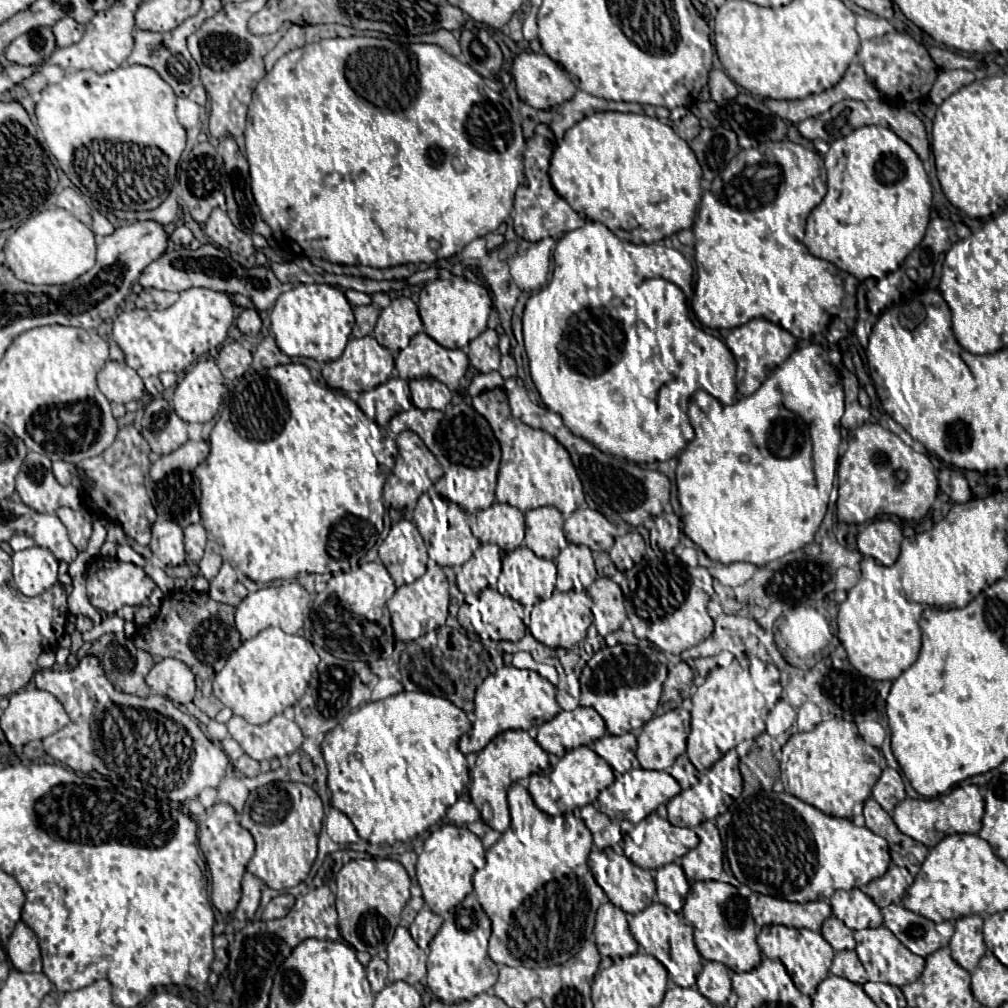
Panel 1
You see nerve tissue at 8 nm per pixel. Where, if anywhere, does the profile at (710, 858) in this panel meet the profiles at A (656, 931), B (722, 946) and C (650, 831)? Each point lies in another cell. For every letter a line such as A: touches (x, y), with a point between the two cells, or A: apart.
A: apart
B: touches (703, 880)
C: touches (693, 847)

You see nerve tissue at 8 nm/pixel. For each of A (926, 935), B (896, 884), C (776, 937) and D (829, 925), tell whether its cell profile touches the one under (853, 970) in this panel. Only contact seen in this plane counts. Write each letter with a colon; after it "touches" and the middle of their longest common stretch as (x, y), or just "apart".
A: apart
B: apart
C: touches (831, 963)
D: touches (844, 949)

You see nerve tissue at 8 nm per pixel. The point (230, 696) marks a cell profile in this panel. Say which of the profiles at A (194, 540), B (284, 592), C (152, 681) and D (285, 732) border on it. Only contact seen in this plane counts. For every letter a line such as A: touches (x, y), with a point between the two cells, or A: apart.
A: apart
B: touches (269, 627)
C: apart
D: touches (252, 723)

